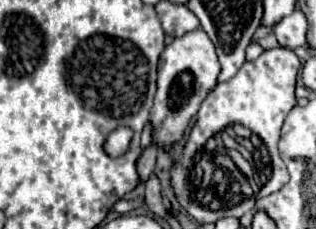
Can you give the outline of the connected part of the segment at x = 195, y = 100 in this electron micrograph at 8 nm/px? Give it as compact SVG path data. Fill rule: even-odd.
M197 28L187 32L181 38L175 38L159 58L159 78L157 92L149 116L149 124L153 126L153 146L161 152L171 150L175 142L179 142L191 122L191 118L199 112L201 102L207 94L217 86L217 76L221 72L215 46L209 36Z

